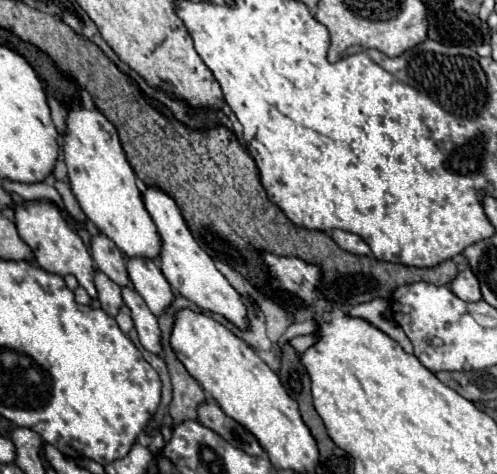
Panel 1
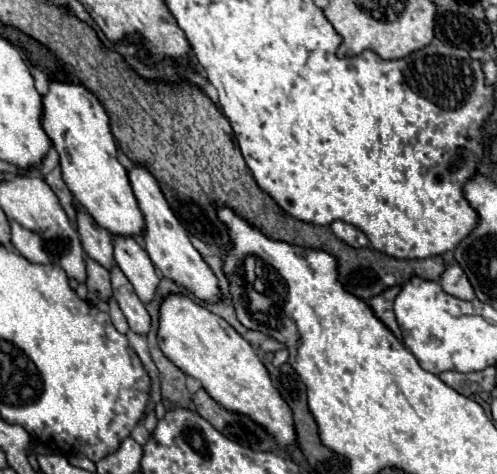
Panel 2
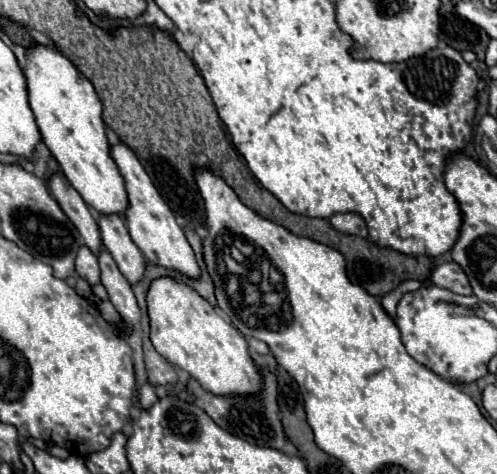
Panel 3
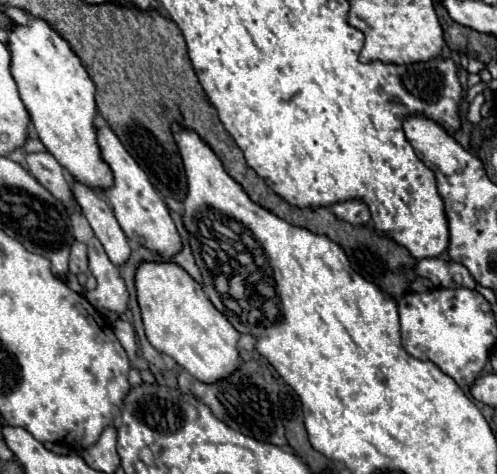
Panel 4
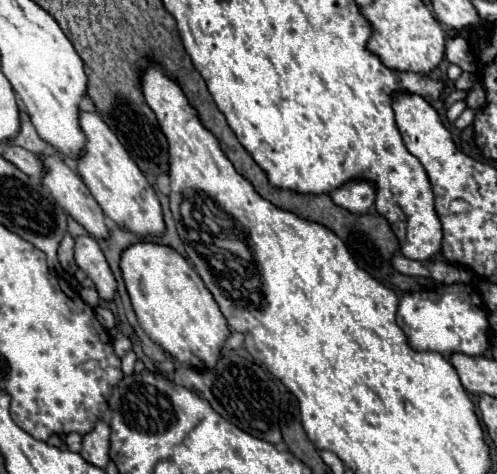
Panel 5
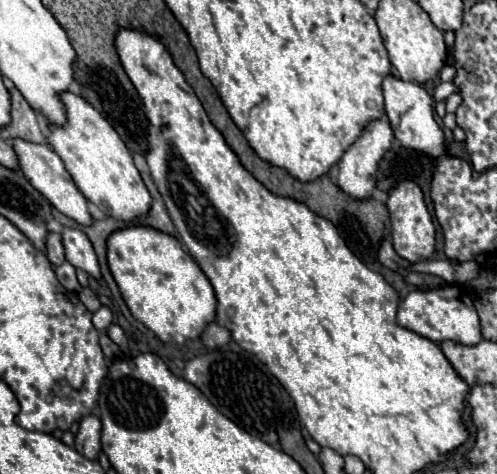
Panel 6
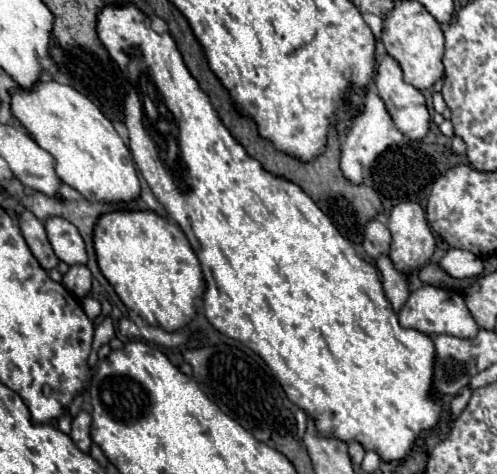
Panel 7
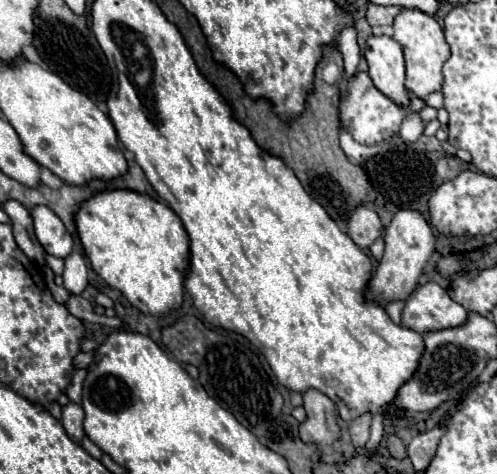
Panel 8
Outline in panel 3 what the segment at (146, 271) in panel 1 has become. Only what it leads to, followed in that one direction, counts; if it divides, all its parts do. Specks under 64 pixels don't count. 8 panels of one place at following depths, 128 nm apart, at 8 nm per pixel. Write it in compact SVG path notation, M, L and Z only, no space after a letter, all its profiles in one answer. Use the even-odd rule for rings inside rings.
M98 216L102 242L116 260L120 272L124 272L130 284L138 284L146 272L146 260L132 242L126 222L120 216Z

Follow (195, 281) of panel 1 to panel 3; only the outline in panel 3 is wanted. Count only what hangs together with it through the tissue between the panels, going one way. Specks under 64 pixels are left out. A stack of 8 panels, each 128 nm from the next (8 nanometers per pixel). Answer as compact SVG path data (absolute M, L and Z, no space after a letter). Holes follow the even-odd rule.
M112 146L112 158L116 160L120 174L126 180L126 192L128 192L128 210L124 212L124 218L128 222L128 232L134 240L134 244L140 248L140 252L146 256L146 260L150 260L156 266L164 266L168 270L176 270L182 276L194 278L198 280L202 270L196 264L196 256L184 236L184 230L176 224L176 218L172 214L172 210L168 208L168 204L162 200L162 196L156 192L150 176L144 172L144 166L140 164L140 160L136 158L136 154L124 146Z

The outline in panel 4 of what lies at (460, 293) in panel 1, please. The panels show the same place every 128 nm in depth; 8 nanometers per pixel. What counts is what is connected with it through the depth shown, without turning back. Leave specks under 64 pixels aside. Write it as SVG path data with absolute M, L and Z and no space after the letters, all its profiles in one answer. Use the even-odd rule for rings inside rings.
M424 258L416 264L416 274L424 276L424 278L430 278L436 286L444 286L444 288L454 288L456 284L452 282L452 276L462 274L462 278L464 278L462 286L468 288L468 290L476 288L476 282L472 280L470 272L462 264L456 264L452 260L446 262L442 258Z

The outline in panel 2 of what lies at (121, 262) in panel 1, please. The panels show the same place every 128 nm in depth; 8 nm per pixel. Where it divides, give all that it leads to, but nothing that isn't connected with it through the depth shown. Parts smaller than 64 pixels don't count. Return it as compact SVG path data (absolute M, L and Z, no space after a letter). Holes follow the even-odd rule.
M78 206L78 232L82 238L82 246L84 252L88 254L88 258L96 260L98 264L102 264L106 270L110 270L116 262L114 262L114 246L112 246L112 234L108 230L104 230L102 226L98 226L92 216L82 210Z

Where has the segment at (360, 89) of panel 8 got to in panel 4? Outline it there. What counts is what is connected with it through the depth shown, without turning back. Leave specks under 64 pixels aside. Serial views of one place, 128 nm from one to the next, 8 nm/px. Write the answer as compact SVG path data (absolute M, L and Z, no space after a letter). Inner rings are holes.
M352 200L352 202L342 202L342 204L334 204L330 206L330 210L340 218L350 222L352 226L366 226L370 222L370 212L366 208L364 202Z

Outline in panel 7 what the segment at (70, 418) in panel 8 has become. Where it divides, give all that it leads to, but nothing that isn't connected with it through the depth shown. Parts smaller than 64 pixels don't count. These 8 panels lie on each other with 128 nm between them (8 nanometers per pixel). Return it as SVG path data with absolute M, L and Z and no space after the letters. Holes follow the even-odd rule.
M80 412L74 420L72 420L72 432L70 432L70 438L72 442L82 450L82 452L90 452L90 444L92 444L92 438L90 438L90 426L92 426L92 416L88 412Z

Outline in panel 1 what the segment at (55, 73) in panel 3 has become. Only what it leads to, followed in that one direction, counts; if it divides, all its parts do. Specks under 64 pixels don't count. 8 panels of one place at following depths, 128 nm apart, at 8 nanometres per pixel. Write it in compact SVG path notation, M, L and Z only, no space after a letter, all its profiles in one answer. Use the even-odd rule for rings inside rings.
M74 104L68 110L68 134L64 136L64 162L74 196L78 198L86 218L108 236L126 258L158 260L162 240L156 224L148 216L142 192L136 186L136 174L126 160L116 128L100 110L86 110Z

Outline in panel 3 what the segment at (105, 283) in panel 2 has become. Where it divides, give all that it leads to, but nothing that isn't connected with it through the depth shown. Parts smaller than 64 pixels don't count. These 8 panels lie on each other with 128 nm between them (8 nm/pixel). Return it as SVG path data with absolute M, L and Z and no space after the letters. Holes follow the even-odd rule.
M82 246L78 256L76 256L76 272L80 278L84 278L86 282L90 282L90 286L96 286L100 282L100 266L98 266L98 258L86 248Z

